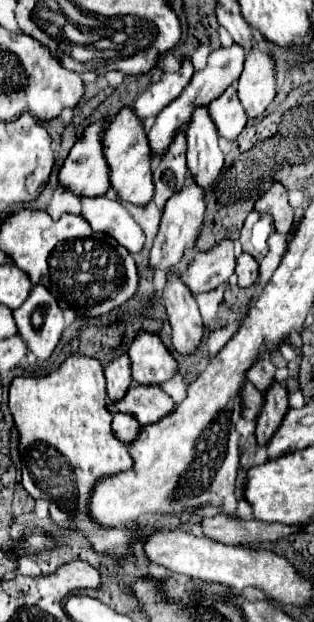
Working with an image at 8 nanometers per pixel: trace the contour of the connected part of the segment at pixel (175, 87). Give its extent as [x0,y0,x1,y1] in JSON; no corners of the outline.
[134,56,194,120]

